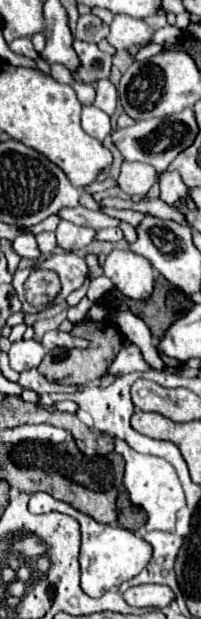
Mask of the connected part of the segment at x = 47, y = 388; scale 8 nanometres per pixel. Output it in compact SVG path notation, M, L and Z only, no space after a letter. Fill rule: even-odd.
M36 368L32 370L24 370L20 374L18 384L24 390L32 390L36 394L52 394L52 392L80 392L82 386L62 386L62 384L52 384L48 382L44 376L40 376L40 372Z

